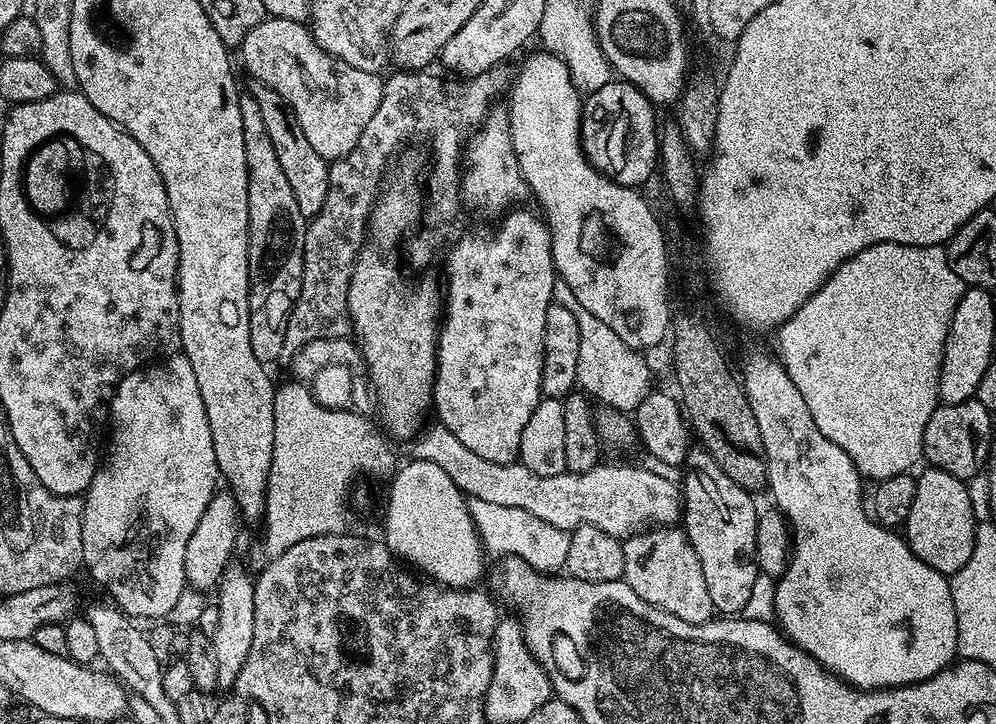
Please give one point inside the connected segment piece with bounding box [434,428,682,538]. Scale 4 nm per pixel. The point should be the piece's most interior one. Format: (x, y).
(619, 499)

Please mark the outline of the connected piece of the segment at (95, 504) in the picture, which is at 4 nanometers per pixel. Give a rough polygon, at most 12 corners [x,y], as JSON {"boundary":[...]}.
{"boundary":[[183,354],[116,385],[83,567],[126,616],[186,592],[220,471]]}

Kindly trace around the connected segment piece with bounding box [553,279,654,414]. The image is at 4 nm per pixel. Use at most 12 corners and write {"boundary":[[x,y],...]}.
{"boundary":[[562,279],[553,301],[578,318],[577,385],[633,413],[653,389],[641,353],[580,306]]}

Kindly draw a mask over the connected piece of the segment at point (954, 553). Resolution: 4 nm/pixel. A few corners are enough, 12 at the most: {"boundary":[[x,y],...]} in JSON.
{"boundary":[[916,476],[902,535],[926,566],[953,574],[978,521],[965,481]]}

